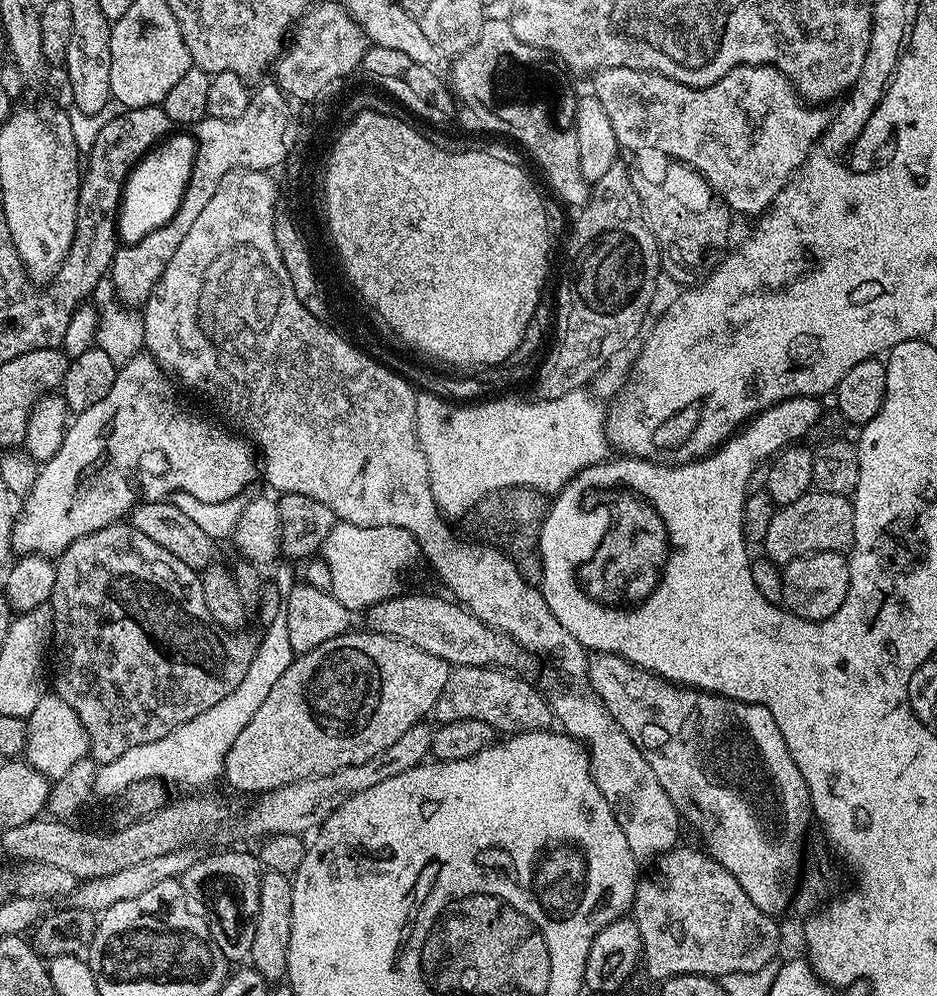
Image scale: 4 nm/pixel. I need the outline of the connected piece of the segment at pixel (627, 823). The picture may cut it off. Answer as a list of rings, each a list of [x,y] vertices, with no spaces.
[[[590,690],[583,691],[560,692],[556,697],[551,697],[553,717],[558,724],[560,720],[559,727],[567,735],[584,745],[594,782],[609,804],[614,806],[616,821],[622,834],[626,834],[626,842],[630,842],[632,853],[641,861],[651,856],[659,858],[677,847],[676,831],[682,825],[682,817],[670,802],[666,790],[662,790],[662,782],[658,782],[650,762],[642,758],[638,746],[626,738],[622,726],[616,724],[604,703]]]

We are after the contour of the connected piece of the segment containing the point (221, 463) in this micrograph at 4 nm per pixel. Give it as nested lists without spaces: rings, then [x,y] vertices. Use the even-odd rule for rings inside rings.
[[[141,354],[119,365],[114,378],[114,386],[110,386],[110,394],[106,394],[106,398],[100,399],[95,406],[90,406],[90,410],[75,413],[74,419],[69,423],[68,432],[64,435],[64,441],[58,450],[58,454],[54,454],[54,458],[43,461],[42,467],[37,471],[32,489],[23,497],[24,509],[22,507],[19,509],[16,524],[12,527],[13,545],[60,544],[59,546],[67,546],[86,534],[94,534],[106,526],[123,521],[139,504],[154,502],[155,500],[168,500],[173,492],[189,492],[194,498],[198,498],[202,502],[226,502],[227,499],[237,498],[242,494],[240,492],[246,491],[255,482],[256,476],[258,480],[258,460],[253,449],[239,435],[236,435],[237,437],[231,436],[226,429],[211,424],[206,417],[199,416],[196,412],[188,412],[187,406],[176,397],[175,387],[177,388],[177,385],[174,383],[173,377],[166,374],[160,363],[150,355]]]

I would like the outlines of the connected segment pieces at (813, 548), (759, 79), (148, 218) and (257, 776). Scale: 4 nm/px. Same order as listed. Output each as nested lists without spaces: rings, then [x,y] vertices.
[[[809,490],[795,502],[777,507],[774,518],[770,522],[770,530],[766,530],[762,551],[767,559],[774,561],[777,566],[783,566],[813,552],[844,554],[855,542],[854,510],[851,499],[842,494]]]
[[[743,64],[730,70],[730,74],[718,78],[718,82],[705,88],[691,88],[689,84],[671,80],[657,72],[643,72],[629,68],[604,68],[595,73],[593,80],[596,81],[593,82],[591,91],[598,98],[598,102],[602,102],[602,107],[606,110],[607,116],[610,117],[614,138],[618,138],[621,149],[628,151],[629,148],[629,153],[632,154],[642,150],[654,150],[671,156],[674,160],[681,160],[684,164],[689,164],[691,168],[695,168],[697,172],[703,175],[707,184],[714,189],[717,196],[728,205],[733,213],[739,214],[741,212],[742,215],[753,216],[753,218],[767,212],[768,207],[774,202],[774,198],[778,198],[778,194],[788,185],[788,181],[791,180],[794,173],[799,172],[801,166],[806,163],[810,150],[830,123],[830,112],[827,112],[827,107],[813,106],[811,103],[801,100],[799,94],[796,93],[796,87],[777,68],[771,68],[768,64]]]
[[[171,133],[157,143],[132,168],[131,174],[123,186],[120,206],[116,218],[116,230],[119,241],[124,244],[136,244],[153,233],[159,226],[174,216],[184,197],[185,190],[192,180],[194,158],[197,157],[195,135]]]
[[[349,630],[338,638],[330,638],[330,642],[322,642],[322,646],[318,646],[314,650],[299,653],[286,670],[286,674],[282,674],[282,678],[278,678],[278,682],[274,682],[274,690],[270,690],[268,697],[262,701],[262,707],[254,713],[254,718],[250,718],[246,730],[242,730],[242,734],[238,734],[238,738],[234,738],[234,746],[230,746],[230,750],[226,754],[223,779],[225,781],[228,779],[229,784],[236,790],[259,794],[273,792],[275,788],[293,784],[296,780],[309,780],[315,776],[334,774],[346,766],[358,766],[362,762],[374,758],[374,754],[382,754],[382,750],[386,750],[386,746],[394,746],[394,742],[398,742],[398,738],[402,738],[402,734],[406,734],[406,730],[421,723],[427,717],[424,715],[427,712],[429,715],[435,709],[438,694],[442,694],[442,686],[446,686],[448,681],[449,671],[450,666],[442,658],[434,658],[434,654],[426,654],[426,650],[418,650],[418,646],[410,646],[410,642],[396,640],[393,636],[383,636],[367,630],[361,630],[361,632]]]

